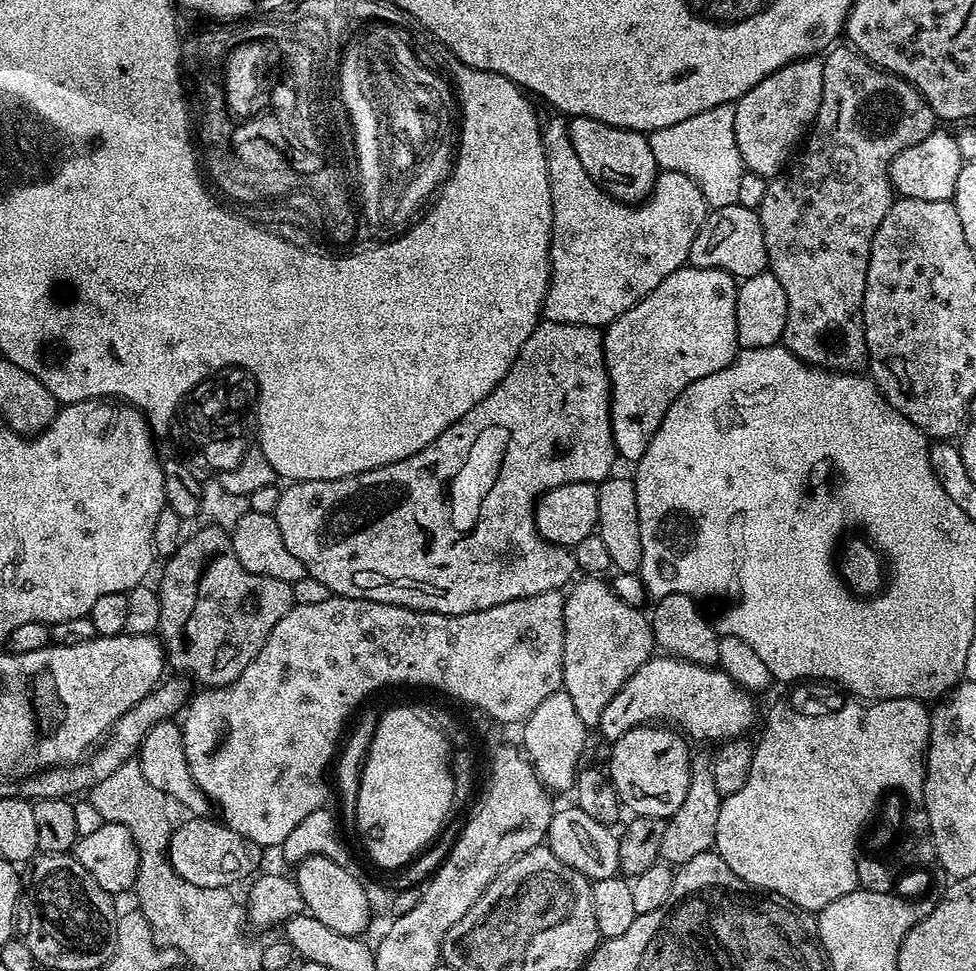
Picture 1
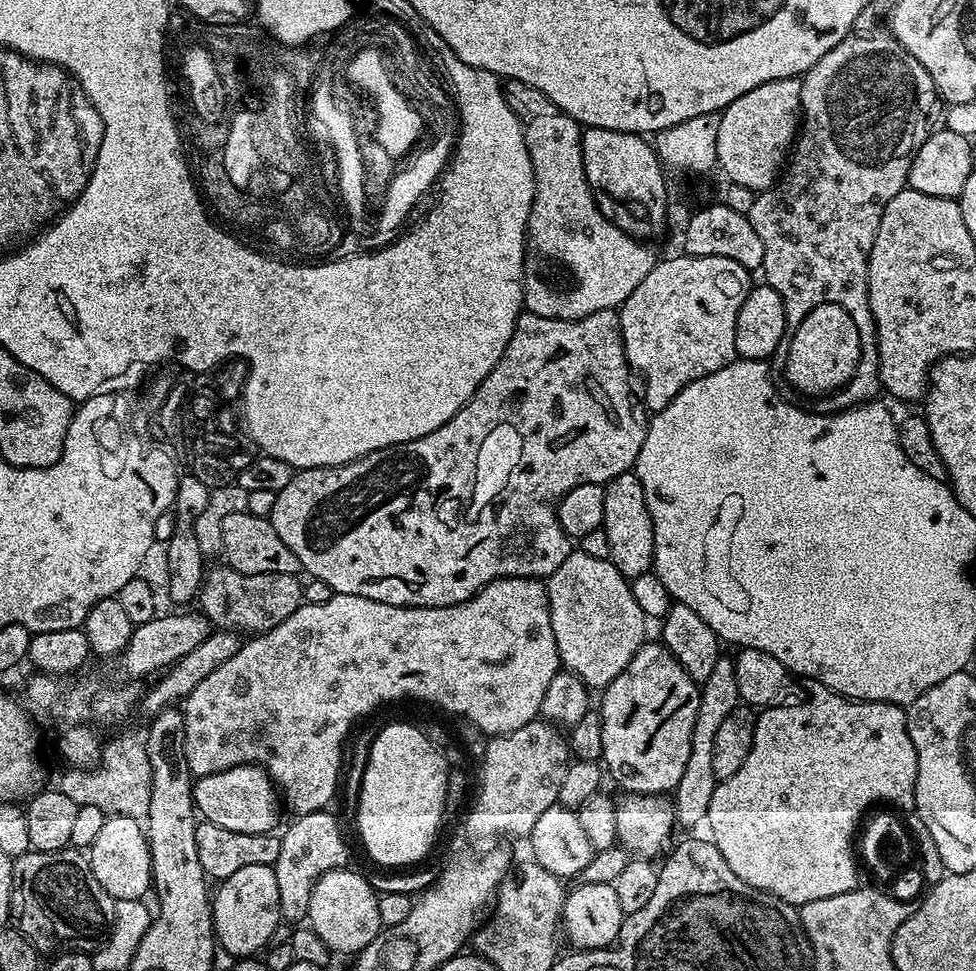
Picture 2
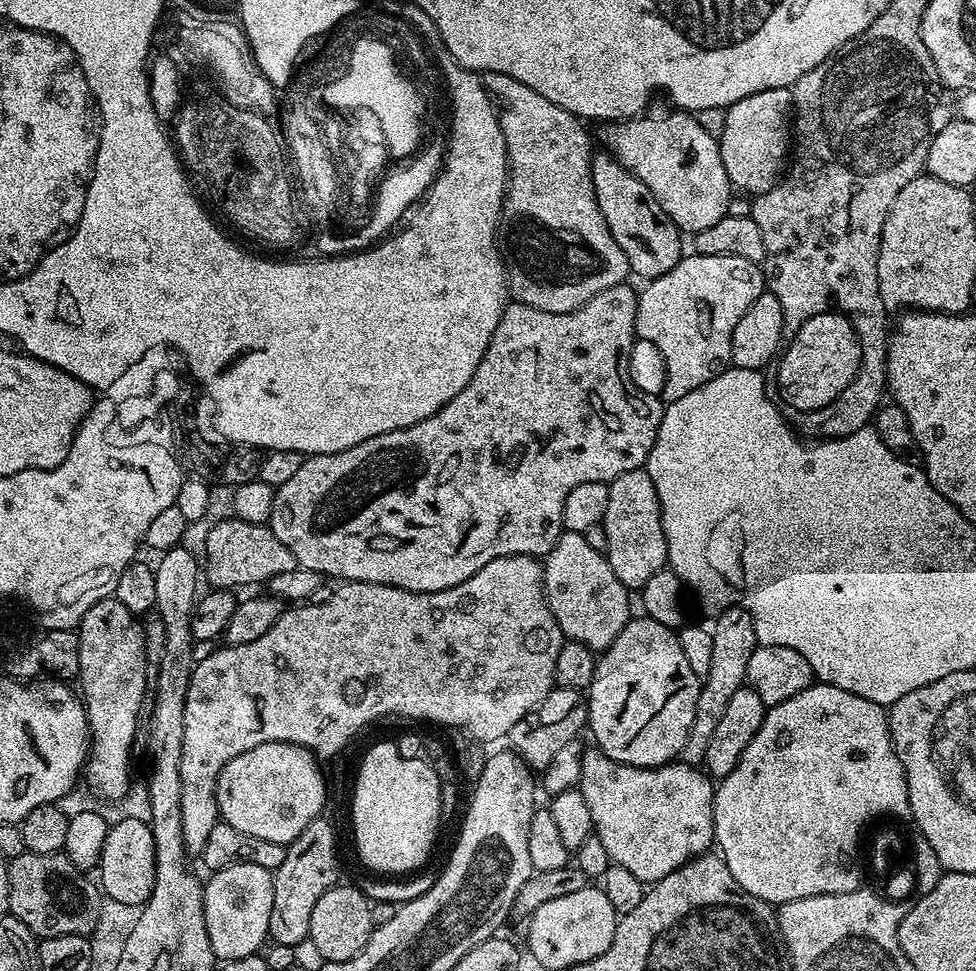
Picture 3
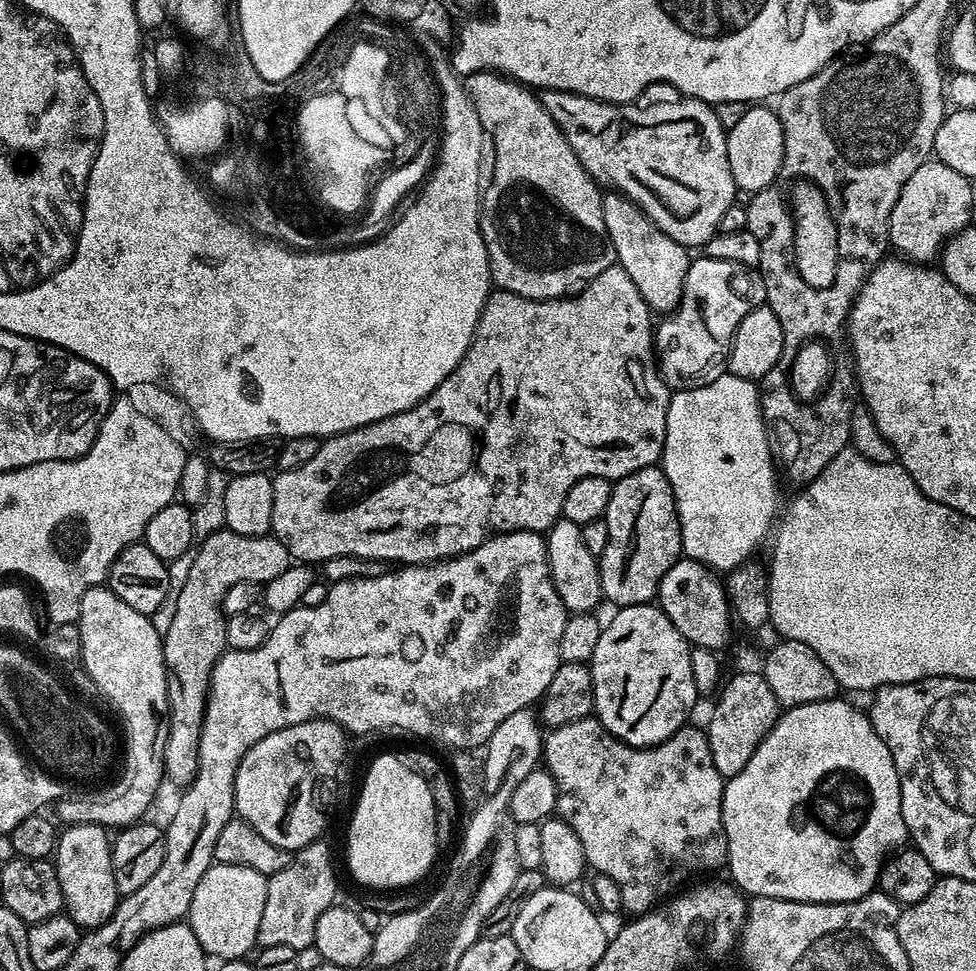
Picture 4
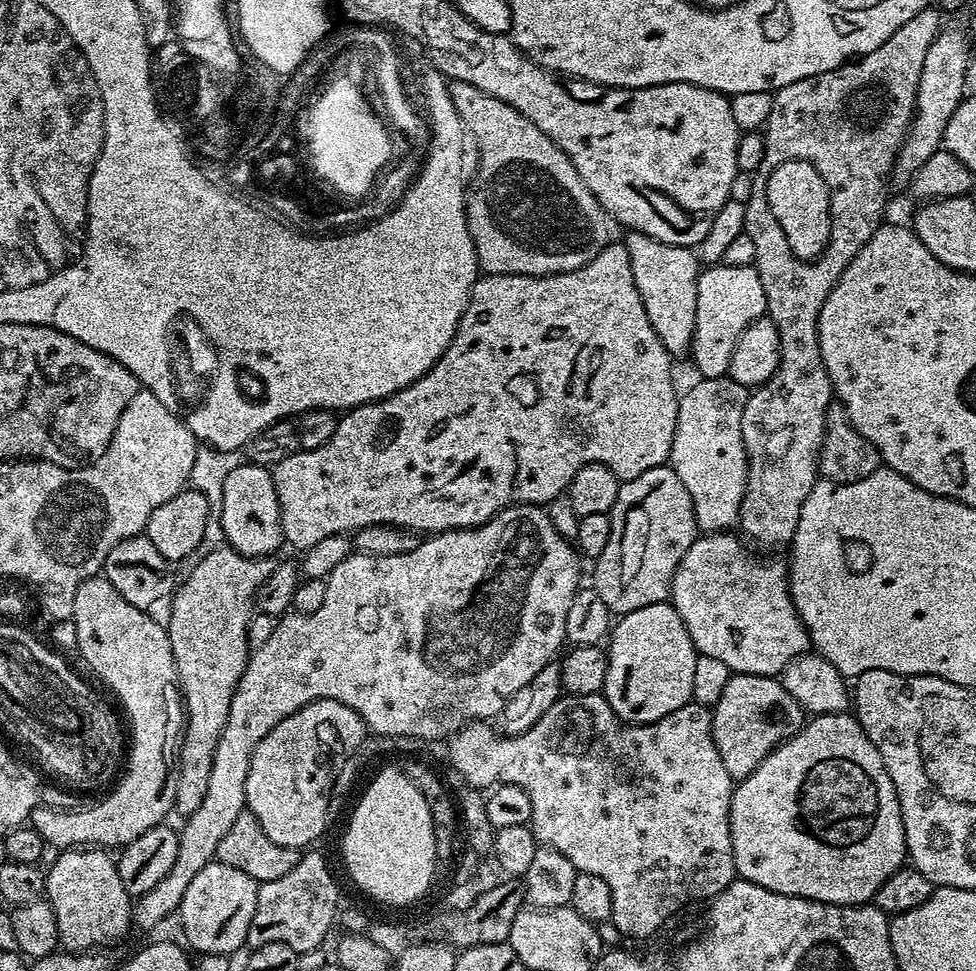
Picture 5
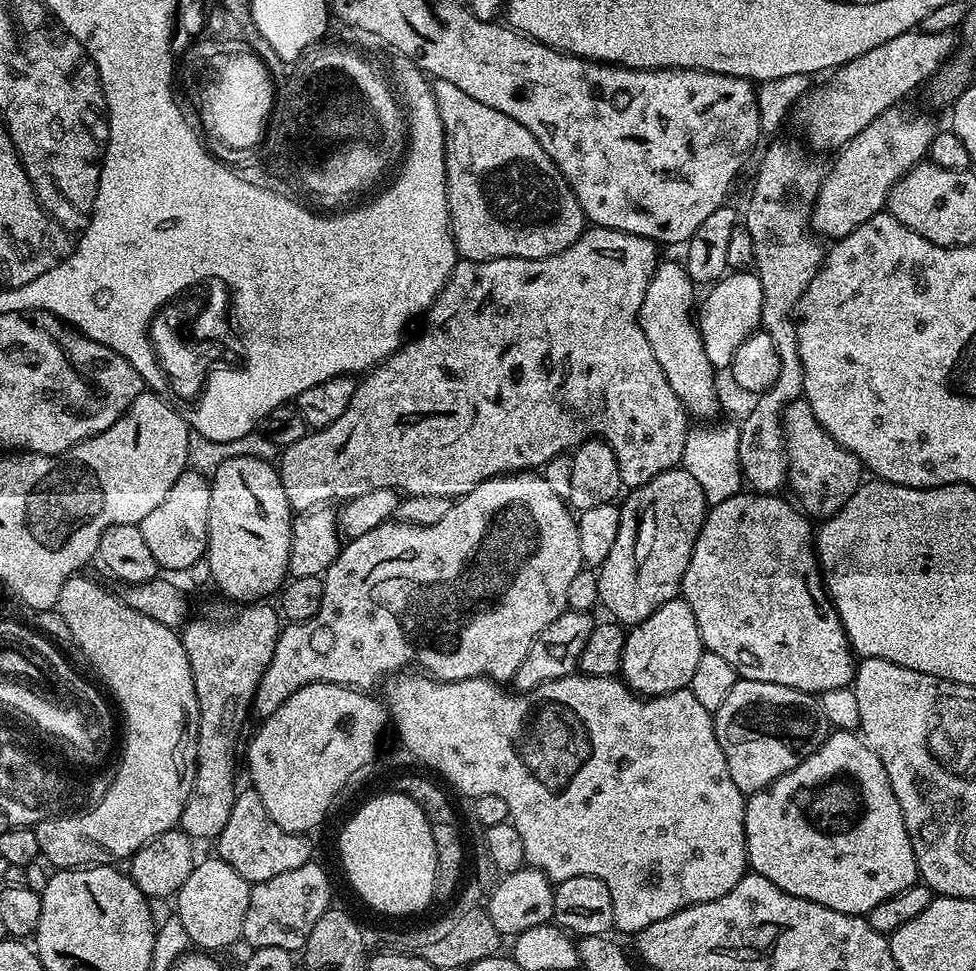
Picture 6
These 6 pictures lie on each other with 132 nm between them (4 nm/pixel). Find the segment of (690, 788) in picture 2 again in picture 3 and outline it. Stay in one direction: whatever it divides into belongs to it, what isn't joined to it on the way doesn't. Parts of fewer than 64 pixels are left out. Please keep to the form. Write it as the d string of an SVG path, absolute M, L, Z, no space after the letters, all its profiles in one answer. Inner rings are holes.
M727 608L715 617L716 625L711 625L710 631L714 638L710 674L702 678L698 706L694 710L694 722L690 726L690 734L686 738L686 746L682 753L685 764L700 766L704 763L706 746L710 746L710 738L726 711L726 706L740 688L745 687L748 675L746 666L750 666L750 654L758 647L754 634L754 622L745 608Z

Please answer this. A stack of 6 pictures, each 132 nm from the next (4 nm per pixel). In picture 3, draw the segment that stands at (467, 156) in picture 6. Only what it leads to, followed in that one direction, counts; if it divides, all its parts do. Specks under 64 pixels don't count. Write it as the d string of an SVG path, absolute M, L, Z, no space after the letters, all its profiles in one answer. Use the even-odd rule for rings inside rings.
M483 73L482 84L498 101L502 138L508 151L508 186L504 189L498 240L502 245L504 273L508 275L509 297L515 303L534 306L534 310L546 310L550 314L578 310L590 302L594 294L625 283L630 276L626 254L622 246L614 242L606 218L602 218L602 210L598 210L598 198L594 198L594 147L584 129L587 127L579 116L562 110L562 106L554 106L554 102L542 98L542 94L530 90L530 86L522 86L522 82L514 82L514 78L506 74Z

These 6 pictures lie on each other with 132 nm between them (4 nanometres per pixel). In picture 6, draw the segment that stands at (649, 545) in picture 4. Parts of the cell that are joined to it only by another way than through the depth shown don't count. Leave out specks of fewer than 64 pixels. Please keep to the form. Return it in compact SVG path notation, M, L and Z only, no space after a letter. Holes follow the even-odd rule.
M682 466L650 478L650 482L631 489L627 495L624 504L619 505L618 539L596 577L599 607L605 608L613 621L631 626L641 624L654 610L681 595L686 566L690 566L694 542L710 505L694 474Z

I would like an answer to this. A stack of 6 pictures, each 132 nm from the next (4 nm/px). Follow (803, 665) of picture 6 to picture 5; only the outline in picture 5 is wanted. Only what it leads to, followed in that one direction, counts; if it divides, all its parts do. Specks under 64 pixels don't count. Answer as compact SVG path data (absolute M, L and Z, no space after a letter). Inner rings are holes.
M722 531L697 535L695 542L690 546L690 550L686 550L686 558L682 558L682 562L674 574L670 602L678 610L678 614L682 618L682 622L686 626L686 630L690 634L690 638L694 642L694 646L699 655L718 658L721 662L726 662L726 666L733 674L779 677L781 673L783 673L784 667L786 667L791 660L796 660L800 656L805 655L810 648L808 631L806 630L806 626L800 621L800 616L796 612L792 595L788 589L787 563L785 563L783 559L781 561L772 560L776 558L760 558L760 561L752 560L753 553L746 547L745 541L741 539L739 535L736 535L737 537L728 535L732 534L729 534L727 531Z

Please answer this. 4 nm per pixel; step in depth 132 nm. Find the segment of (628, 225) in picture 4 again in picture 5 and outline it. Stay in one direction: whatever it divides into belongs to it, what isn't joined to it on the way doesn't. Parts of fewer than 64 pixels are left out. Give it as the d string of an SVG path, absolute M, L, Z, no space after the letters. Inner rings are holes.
M629 231L625 236L628 237L623 237L622 243L632 259L636 289L644 303L646 318L650 318L650 326L654 326L654 334L658 334L669 356L687 357L694 338L698 278L702 271L697 253L691 247L658 242L641 232Z

